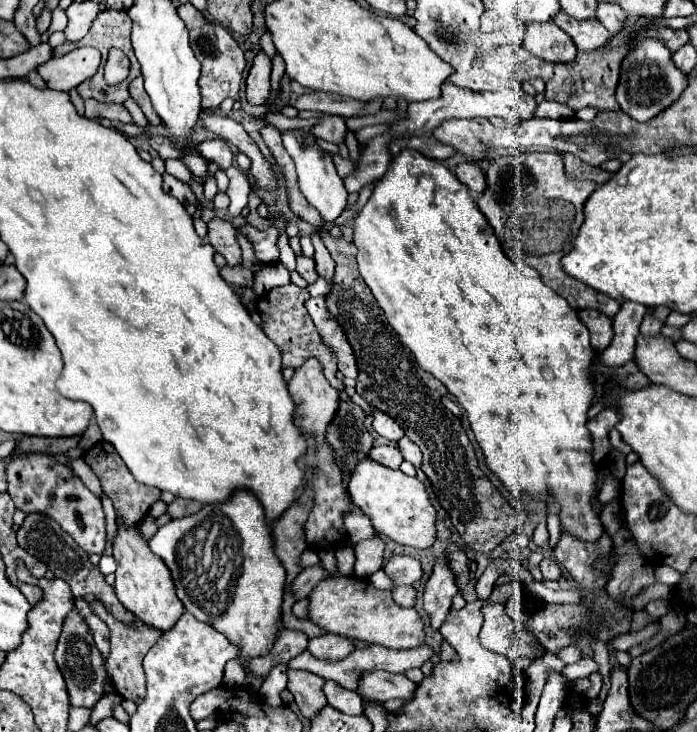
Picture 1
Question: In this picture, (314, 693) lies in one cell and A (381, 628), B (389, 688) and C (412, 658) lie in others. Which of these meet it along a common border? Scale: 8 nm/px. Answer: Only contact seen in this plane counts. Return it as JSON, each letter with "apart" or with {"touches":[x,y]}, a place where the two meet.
{"A":"apart","B":"apart","C":{"touches":[309,671]}}

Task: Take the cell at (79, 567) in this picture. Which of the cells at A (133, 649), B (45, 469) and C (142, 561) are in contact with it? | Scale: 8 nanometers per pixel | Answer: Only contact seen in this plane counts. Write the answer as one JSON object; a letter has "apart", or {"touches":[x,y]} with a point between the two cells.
{"A":{"touches":[115,617]},"B":{"touches":[61,527]},"C":{"touches":[122,604]}}

